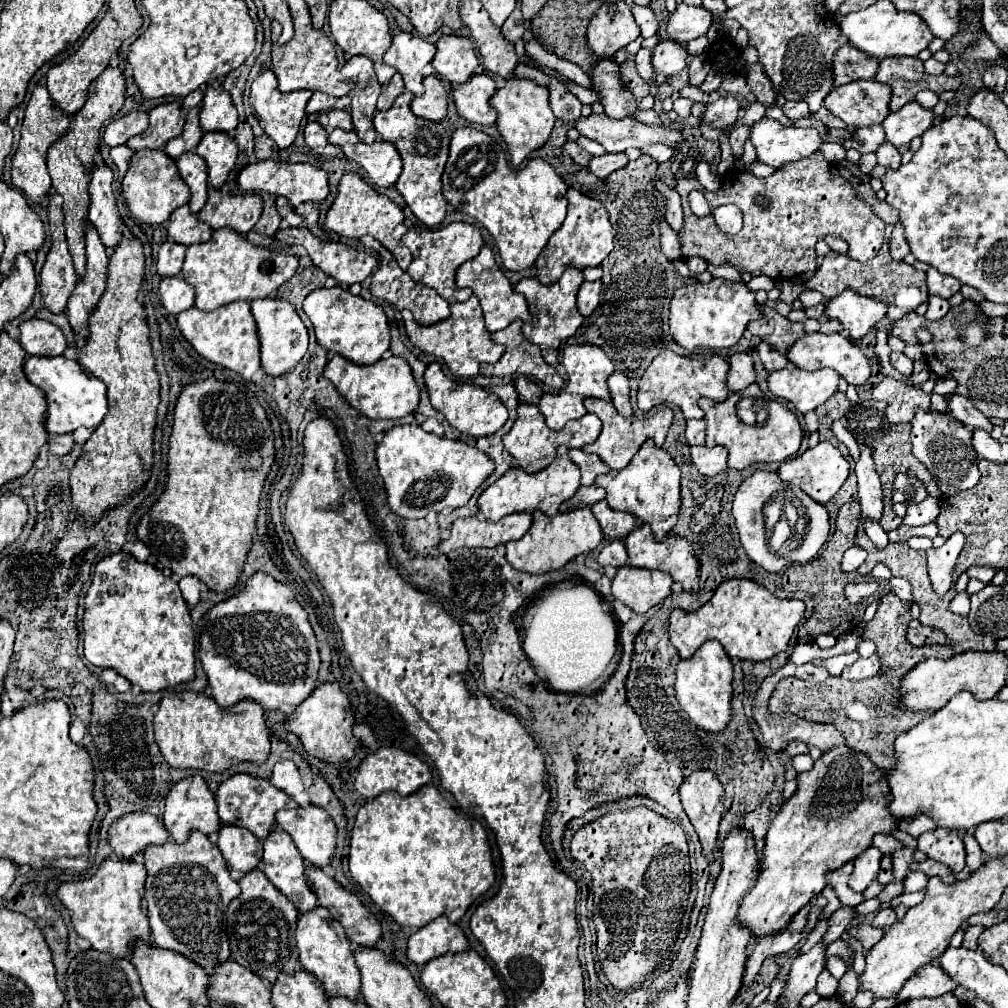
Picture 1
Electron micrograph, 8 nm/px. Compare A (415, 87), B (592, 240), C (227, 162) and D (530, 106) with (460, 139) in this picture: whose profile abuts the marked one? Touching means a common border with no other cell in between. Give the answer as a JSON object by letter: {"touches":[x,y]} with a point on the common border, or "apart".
{"A":"apart","B":{"touches":[559,226]},"C":"apart","D":{"touches":[510,162]}}

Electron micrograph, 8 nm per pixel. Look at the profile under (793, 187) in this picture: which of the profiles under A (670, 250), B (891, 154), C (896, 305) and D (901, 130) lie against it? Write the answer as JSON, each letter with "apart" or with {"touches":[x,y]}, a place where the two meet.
{"A":{"touches":[680,245]},"B":"apart","C":{"touches":[868,259]},"D":"apart"}

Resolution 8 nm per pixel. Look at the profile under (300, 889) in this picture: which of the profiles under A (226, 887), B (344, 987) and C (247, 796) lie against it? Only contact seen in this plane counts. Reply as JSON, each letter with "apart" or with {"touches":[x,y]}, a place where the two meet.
{"A":"apart","B":{"touches":[308,909]},"C":{"touches":[269,832]}}

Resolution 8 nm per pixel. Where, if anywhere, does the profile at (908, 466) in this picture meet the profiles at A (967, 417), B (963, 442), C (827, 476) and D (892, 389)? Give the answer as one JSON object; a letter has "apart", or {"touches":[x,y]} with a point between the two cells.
{"A":"apart","B":{"touches":[915,455]},"C":"apart","D":{"touches":[900,422]}}

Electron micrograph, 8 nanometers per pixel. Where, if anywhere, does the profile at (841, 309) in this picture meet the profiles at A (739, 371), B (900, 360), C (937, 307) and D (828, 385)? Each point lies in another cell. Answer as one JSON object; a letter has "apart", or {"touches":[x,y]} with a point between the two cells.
{"A":"apart","B":"apart","C":"apart","D":"apart"}

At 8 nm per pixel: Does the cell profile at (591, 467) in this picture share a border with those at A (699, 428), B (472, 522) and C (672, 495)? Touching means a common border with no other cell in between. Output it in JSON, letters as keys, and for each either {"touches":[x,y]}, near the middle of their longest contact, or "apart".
{"A":"apart","B":{"touches":[503,516]},"C":{"touches":[601,474]}}

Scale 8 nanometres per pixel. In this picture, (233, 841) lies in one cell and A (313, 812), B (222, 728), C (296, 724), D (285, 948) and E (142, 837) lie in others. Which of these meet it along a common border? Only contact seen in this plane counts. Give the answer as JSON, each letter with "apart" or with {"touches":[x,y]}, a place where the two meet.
{"A":"apart","B":"apart","C":"apart","D":{"touches":[252,869]},"E":"apart"}

